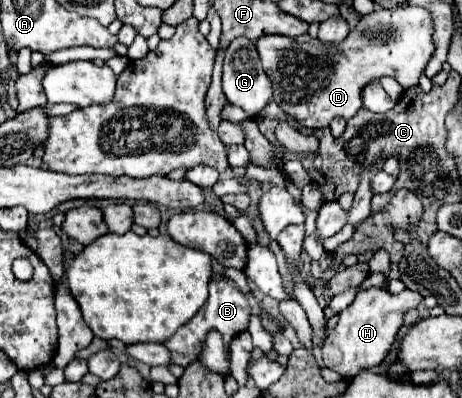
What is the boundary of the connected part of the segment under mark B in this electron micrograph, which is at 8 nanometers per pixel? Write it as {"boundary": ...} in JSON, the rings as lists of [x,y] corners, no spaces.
{"boundary":[[[214,278],[210,280],[208,284],[210,288],[210,296],[206,300],[206,304],[184,324],[180,326],[180,330],[176,330],[176,334],[172,338],[168,338],[168,342],[162,342],[170,354],[172,354],[172,362],[170,364],[176,364],[176,366],[190,366],[192,362],[198,360],[202,348],[204,348],[204,342],[206,342],[206,334],[216,330],[222,334],[222,340],[224,340],[224,346],[230,348],[230,342],[248,330],[248,322],[250,322],[250,314],[252,314],[252,308],[246,300],[246,296],[240,292],[240,288],[236,284],[230,284],[226,282],[224,278]]]}

